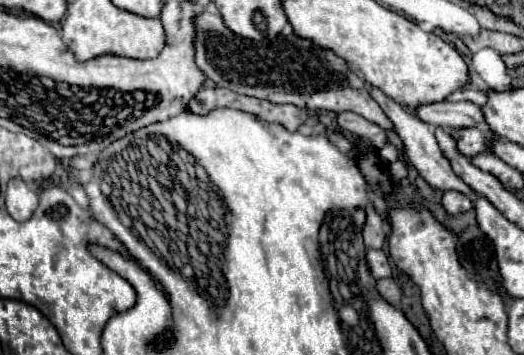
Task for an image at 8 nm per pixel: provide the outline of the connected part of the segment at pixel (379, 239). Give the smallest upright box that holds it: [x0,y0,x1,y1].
[364,206,386,248]

